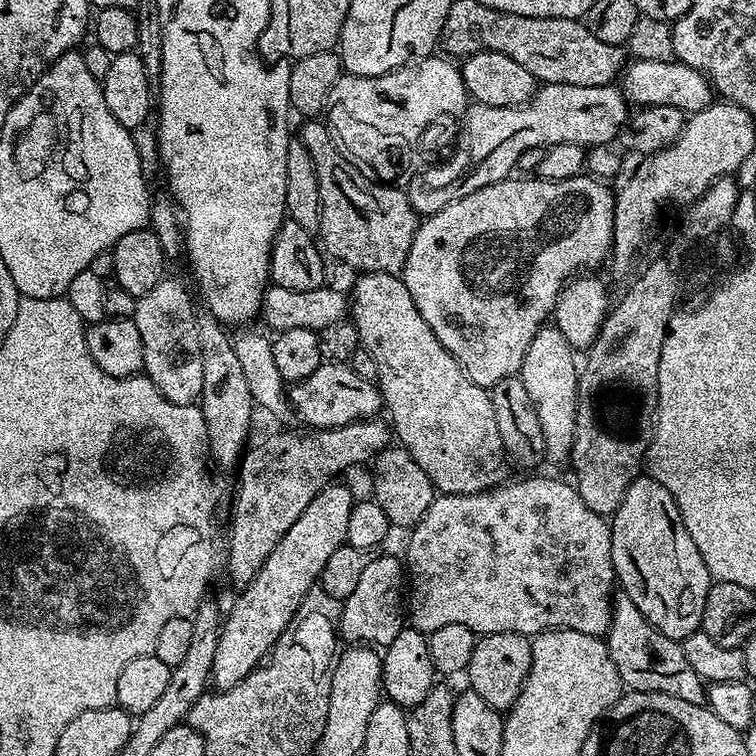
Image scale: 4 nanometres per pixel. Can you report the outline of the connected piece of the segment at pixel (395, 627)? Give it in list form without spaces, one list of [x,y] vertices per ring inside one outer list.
[[[394,556],[371,557],[361,575],[357,589],[350,594],[340,611],[338,632],[341,639],[350,644],[365,644],[376,648],[388,647],[404,627],[403,563]]]

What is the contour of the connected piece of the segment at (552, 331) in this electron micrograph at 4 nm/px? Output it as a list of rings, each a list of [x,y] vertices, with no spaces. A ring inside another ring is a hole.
[[[542,326],[532,335],[532,341],[524,345],[524,357],[522,366],[518,369],[518,377],[538,416],[548,460],[567,461],[576,440],[576,395],[580,381],[576,356],[570,342],[566,342],[566,338],[562,338],[562,334],[554,326]]]

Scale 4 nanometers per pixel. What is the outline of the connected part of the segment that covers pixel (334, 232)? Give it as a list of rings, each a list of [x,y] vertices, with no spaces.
[[[308,118],[303,121],[298,132],[298,139],[309,151],[313,159],[314,170],[317,171],[318,190],[321,194],[321,218],[318,231],[322,248],[329,257],[341,260],[357,273],[391,272],[399,273],[406,262],[406,254],[410,254],[410,242],[414,242],[414,234],[418,227],[418,213],[413,201],[403,192],[403,187],[377,182],[371,176],[365,176],[343,152],[329,132],[327,123],[320,118]]]

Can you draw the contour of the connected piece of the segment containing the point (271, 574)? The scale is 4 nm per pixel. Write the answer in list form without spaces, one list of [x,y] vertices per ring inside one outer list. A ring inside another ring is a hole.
[[[330,482],[306,506],[306,510],[282,534],[282,542],[270,550],[270,558],[258,570],[254,582],[250,582],[239,593],[236,605],[227,609],[220,629],[218,654],[214,654],[212,680],[217,689],[229,688],[246,679],[271,653],[276,639],[286,630],[286,626],[296,617],[302,598],[317,587],[322,566],[326,566],[330,554],[346,542],[346,525],[350,523],[350,510],[354,495],[344,484]]]

